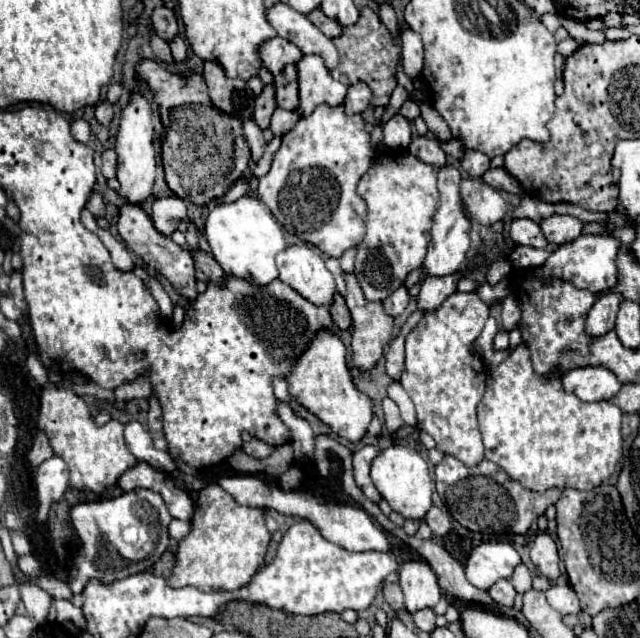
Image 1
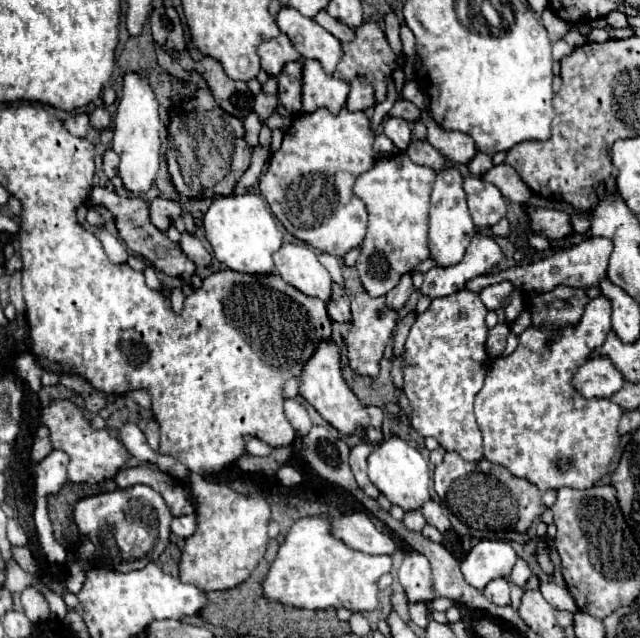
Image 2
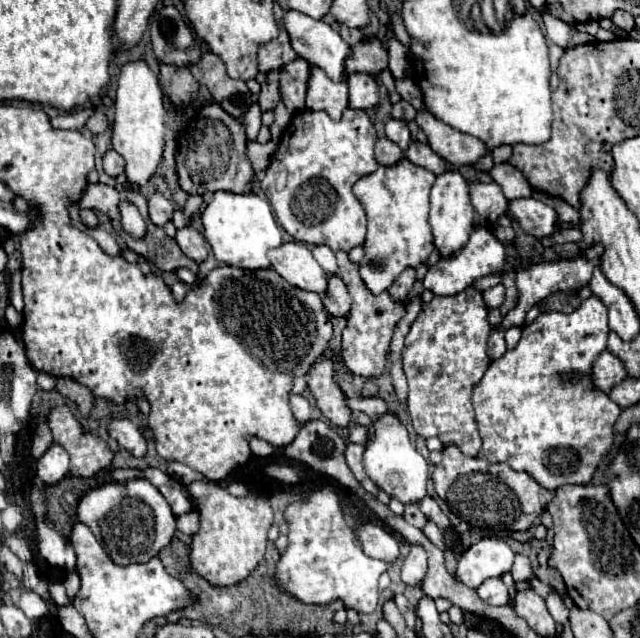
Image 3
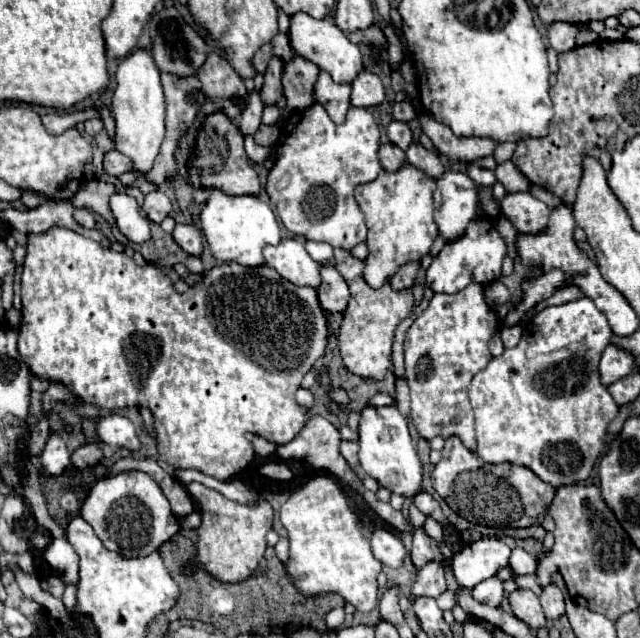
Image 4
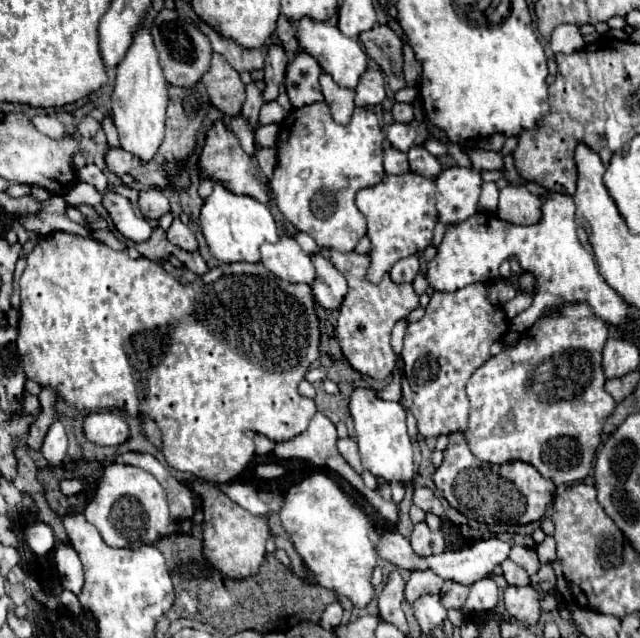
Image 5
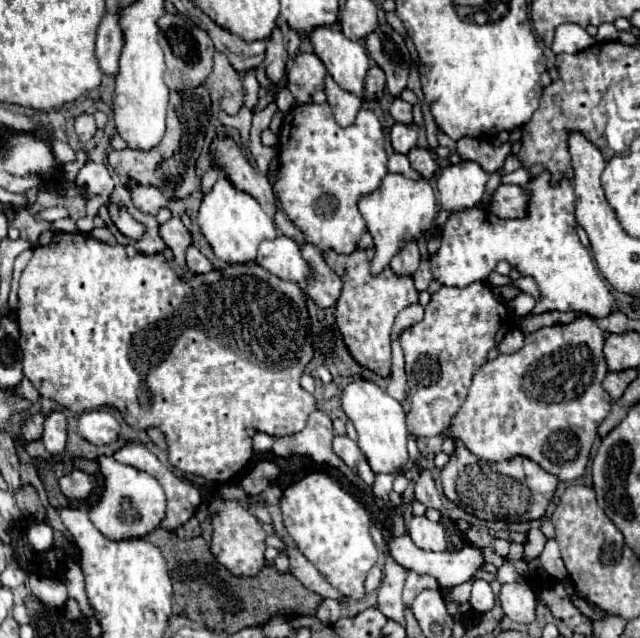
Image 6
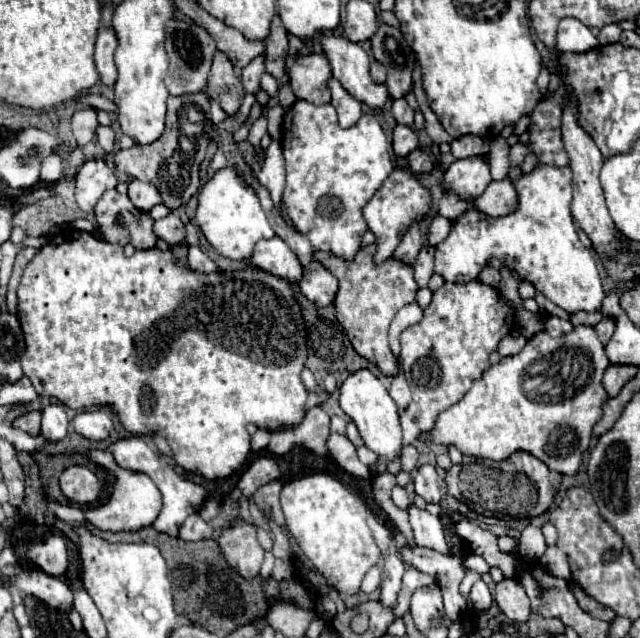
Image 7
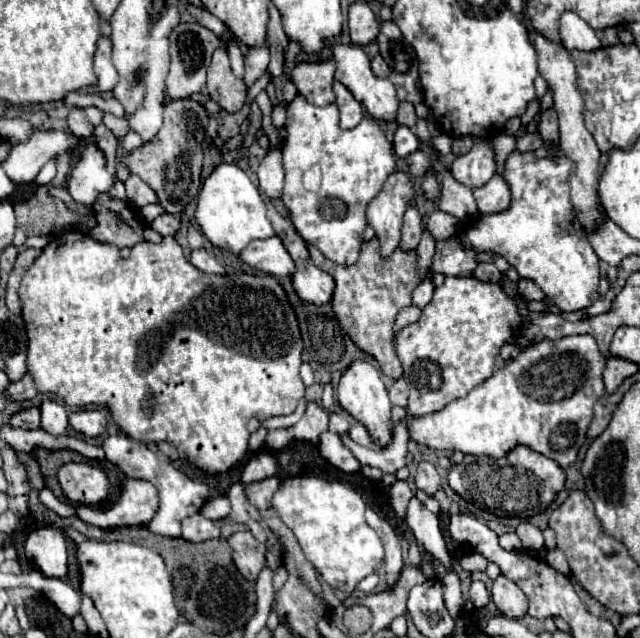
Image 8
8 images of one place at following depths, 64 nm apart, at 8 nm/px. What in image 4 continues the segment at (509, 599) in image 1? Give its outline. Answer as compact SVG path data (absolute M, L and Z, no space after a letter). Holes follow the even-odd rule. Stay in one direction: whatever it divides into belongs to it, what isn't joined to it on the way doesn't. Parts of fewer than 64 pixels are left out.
M494 576L494 578L488 578L486 582L480 582L478 586L474 586L472 594L474 594L474 598L478 598L480 602L484 602L488 606L500 606L504 600L504 586Z

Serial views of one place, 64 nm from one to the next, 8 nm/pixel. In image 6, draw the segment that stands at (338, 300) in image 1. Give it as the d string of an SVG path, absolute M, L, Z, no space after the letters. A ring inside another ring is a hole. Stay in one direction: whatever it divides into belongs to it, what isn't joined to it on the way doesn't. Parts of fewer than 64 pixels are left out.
M304 244L302 254L310 262L310 268L312 268L312 274L306 282L306 294L320 308L336 306L336 302L342 294L342 278L338 278L338 274L334 274L334 270L326 264L322 250L318 246Z

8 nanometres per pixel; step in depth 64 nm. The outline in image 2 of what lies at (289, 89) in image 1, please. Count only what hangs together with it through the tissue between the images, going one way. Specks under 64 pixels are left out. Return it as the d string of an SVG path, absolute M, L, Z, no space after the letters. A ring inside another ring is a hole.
M290 62L278 76L278 100L288 114L300 112L302 108L300 90L302 90L302 62Z

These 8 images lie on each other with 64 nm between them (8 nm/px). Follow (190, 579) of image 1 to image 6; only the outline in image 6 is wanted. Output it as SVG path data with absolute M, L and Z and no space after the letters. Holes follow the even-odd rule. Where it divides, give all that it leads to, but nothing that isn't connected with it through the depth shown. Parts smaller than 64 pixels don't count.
M220 496L210 498L210 516L212 516L212 540L210 552L212 556L226 566L234 576L256 576L264 566L264 548L266 548L266 532L262 522L258 522L246 508L242 508L234 500L224 500Z

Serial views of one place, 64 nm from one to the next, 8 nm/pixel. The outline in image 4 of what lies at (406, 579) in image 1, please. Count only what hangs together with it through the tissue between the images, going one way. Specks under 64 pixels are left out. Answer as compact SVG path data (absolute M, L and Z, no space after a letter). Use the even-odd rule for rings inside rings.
M416 530L414 532L414 542L412 542L412 550L410 550L410 560L414 564L416 570L420 570L430 558L434 558L434 554L440 554L438 544L434 540L430 540L424 530Z

